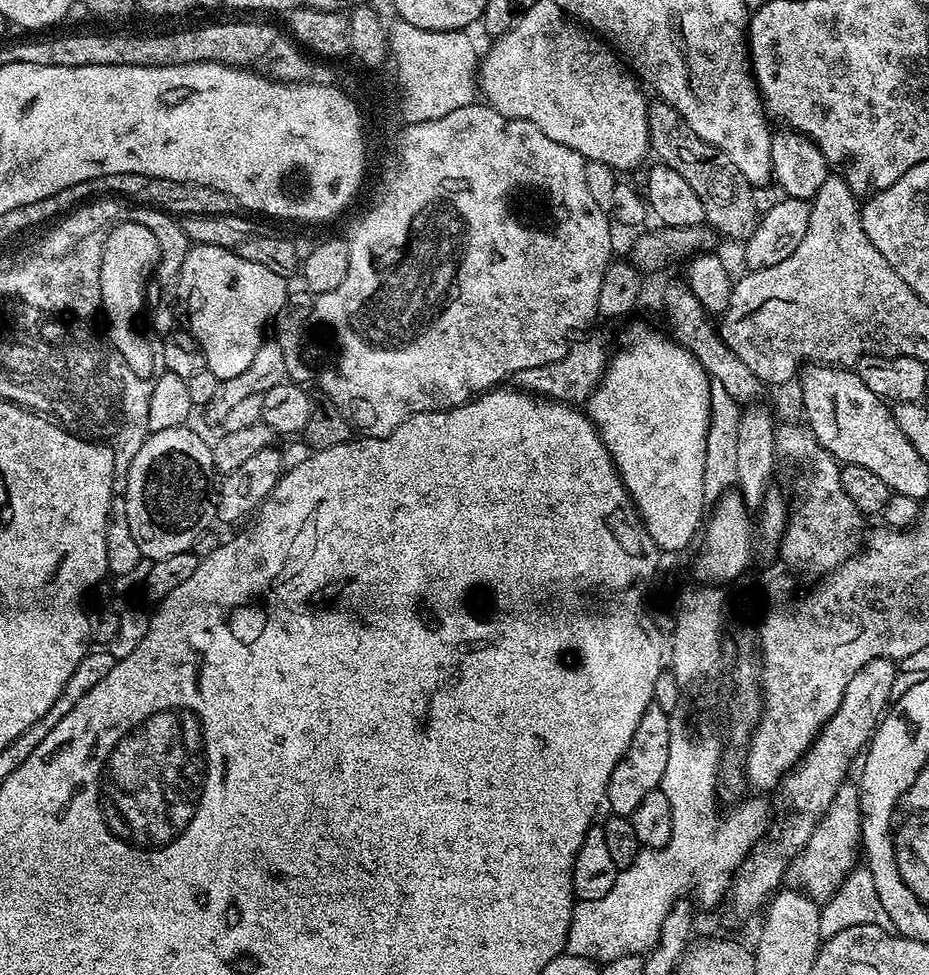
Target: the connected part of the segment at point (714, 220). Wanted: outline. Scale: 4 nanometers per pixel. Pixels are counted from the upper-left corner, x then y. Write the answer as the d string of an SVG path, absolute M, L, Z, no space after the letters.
M652 102L648 105L648 142L651 155L659 163L670 166L686 183L694 189L694 194L702 198L704 219L711 227L715 228L721 237L729 236L732 240L747 241L758 223L756 212L756 196L753 185L747 178L726 158L722 150L718 150L710 142L698 138L694 130L674 110L674 106L663 102Z

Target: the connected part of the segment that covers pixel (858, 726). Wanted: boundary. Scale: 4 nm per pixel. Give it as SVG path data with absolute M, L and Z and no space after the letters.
M875 656L858 670L858 674L854 674L854 678L850 678L842 706L838 706L836 713L821 728L800 763L780 781L778 793L785 806L793 812L788 820L788 845L803 846L808 843L814 825L828 811L838 790L849 779L848 767L852 759L856 755L857 759L867 749L872 733L880 725L880 718L893 699L892 687L896 684L896 664L887 660L886 656Z

